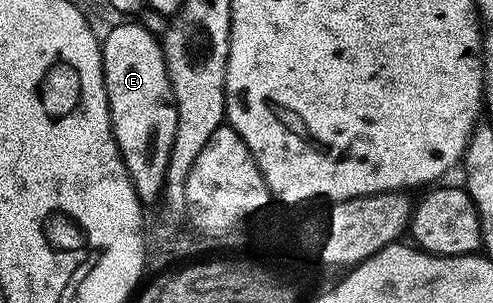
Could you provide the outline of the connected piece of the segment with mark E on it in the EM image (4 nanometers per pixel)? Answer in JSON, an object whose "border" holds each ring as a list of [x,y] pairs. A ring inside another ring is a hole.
{"border":[[[140,22],[120,24],[117,28],[109,30],[108,37],[103,37],[102,51],[104,53],[106,94],[112,115],[112,133],[116,136],[124,165],[141,201],[159,201],[164,190],[166,166],[170,162],[170,150],[174,142],[174,130],[177,122],[176,102],[172,98],[172,83],[166,70],[161,41],[150,30],[144,28]]]}

